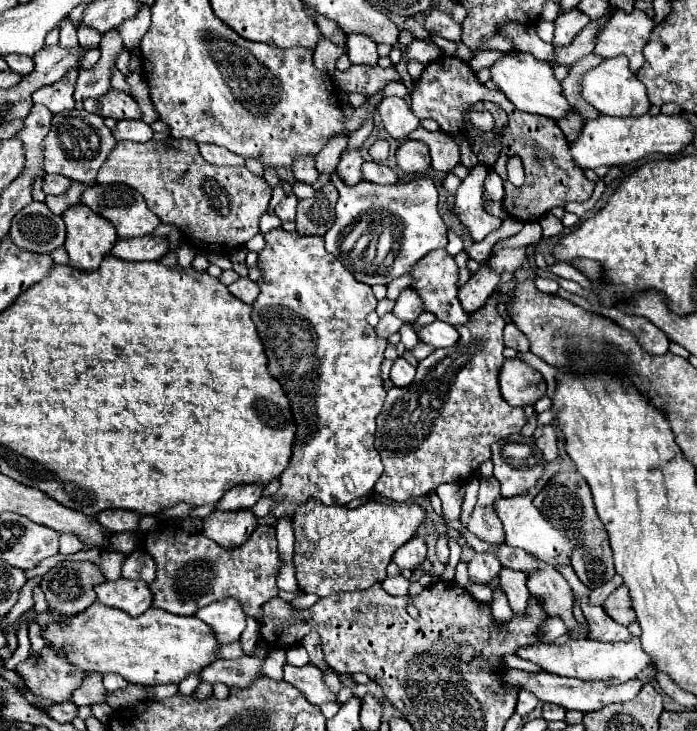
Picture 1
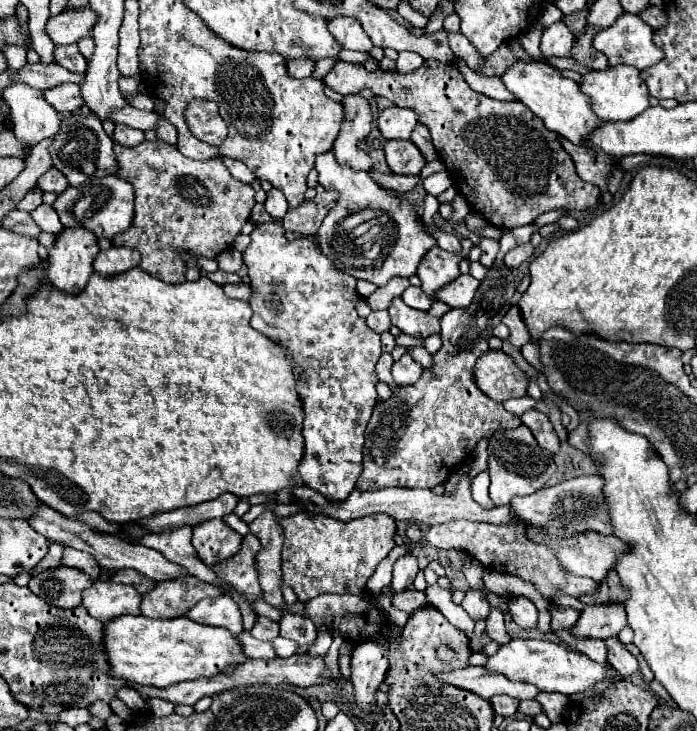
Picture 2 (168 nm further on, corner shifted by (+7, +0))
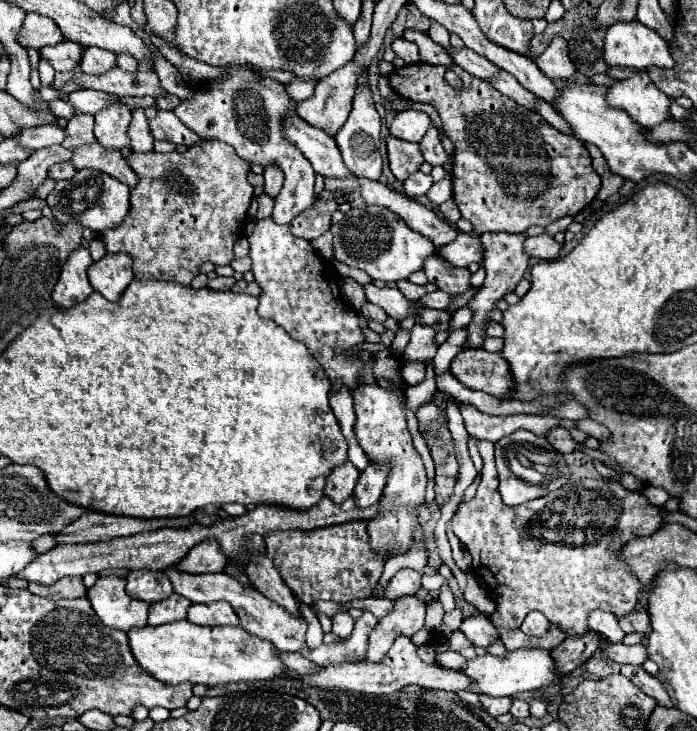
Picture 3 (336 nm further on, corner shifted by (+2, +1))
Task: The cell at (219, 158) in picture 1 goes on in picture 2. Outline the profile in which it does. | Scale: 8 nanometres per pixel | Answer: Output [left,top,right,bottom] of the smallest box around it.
[223,158,255,184]

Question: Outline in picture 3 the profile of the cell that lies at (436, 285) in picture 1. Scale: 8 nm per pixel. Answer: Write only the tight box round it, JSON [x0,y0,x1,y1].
[438,233,484,267]

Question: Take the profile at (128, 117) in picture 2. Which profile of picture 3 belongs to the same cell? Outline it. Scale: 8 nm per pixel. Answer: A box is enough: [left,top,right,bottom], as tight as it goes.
[150,111,202,147]

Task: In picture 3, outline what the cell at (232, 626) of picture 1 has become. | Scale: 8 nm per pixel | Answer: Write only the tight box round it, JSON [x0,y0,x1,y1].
[188,601,238,625]

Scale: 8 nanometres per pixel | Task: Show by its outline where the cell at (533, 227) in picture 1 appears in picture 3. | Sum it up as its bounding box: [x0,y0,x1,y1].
[424,253,472,295]

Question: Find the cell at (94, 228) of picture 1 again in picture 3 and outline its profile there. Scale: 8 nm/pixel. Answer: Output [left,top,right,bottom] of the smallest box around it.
[52,247,94,309]

